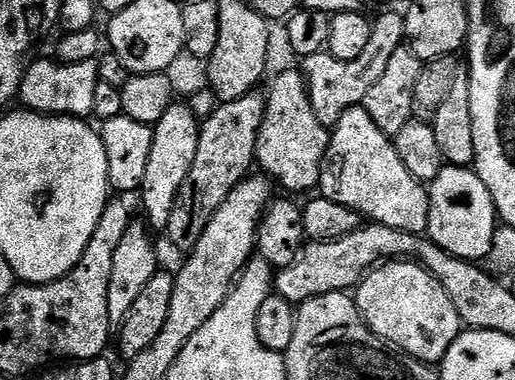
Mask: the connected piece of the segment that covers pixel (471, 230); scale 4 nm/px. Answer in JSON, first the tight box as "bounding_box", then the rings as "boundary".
{"bounding_box":[427,164,498,263],"boundary":[[[445,164],[437,177],[427,186],[430,219],[427,236],[442,251],[463,261],[480,263],[487,258],[498,228],[496,204],[486,191],[486,183],[471,168]]]}

